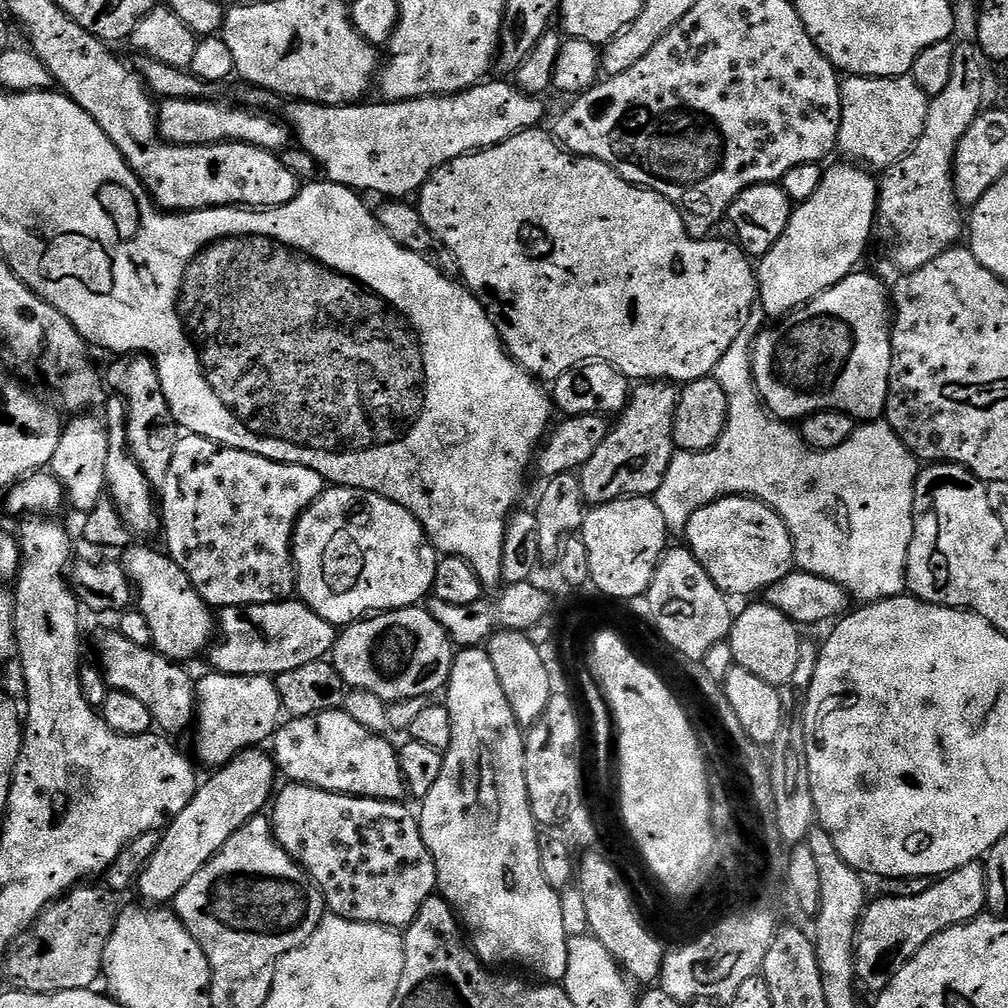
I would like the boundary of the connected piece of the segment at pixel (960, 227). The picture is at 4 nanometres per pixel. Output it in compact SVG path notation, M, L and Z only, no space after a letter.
M962 42L956 44L956 49L954 50L954 63L952 67L952 73L950 73L950 83L945 86L942 90L942 94L931 97L928 102L928 113L926 114L926 126L922 130L922 134L918 138L918 142L914 145L906 155L904 155L898 163L891 165L879 177L878 180L878 224L879 227L884 227L894 239L897 240L897 244L892 248L892 260L894 263L900 267L899 271L901 273L913 272L918 270L922 266L926 266L928 262L934 262L934 258L938 258L948 248L955 248L961 243L962 237L966 232L966 216L964 216L960 211L962 211L962 205L959 200L956 199L956 187L952 181L952 167L954 166L954 158L956 157L956 151L958 150L958 142L962 142L962 134L966 134L966 130L970 130L970 126L974 122L974 118L979 116L982 109L982 84L986 75L986 69L984 69L984 64L986 65L985 57L982 55L979 47L975 43L969 42L969 44L962 44Z

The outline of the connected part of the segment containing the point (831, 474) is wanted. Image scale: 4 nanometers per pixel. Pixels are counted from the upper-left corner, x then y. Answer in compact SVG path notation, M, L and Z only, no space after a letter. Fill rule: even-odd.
M746 330L742 334L738 334L738 338L734 338L734 346L730 346L730 350L726 350L726 354L722 354L722 362L718 362L714 373L718 386L722 386L722 390L726 390L726 398L728 399L728 421L724 427L722 438L718 438L716 445L708 449L707 452L673 451L672 461L666 470L666 478L662 478L662 486L658 486L654 497L658 510L662 510L662 518L666 518L669 533L687 533L688 523L693 514L702 506L713 504L716 500L723 500L726 496L755 498L763 504L769 504L786 522L786 526L790 530L790 538L794 542L794 558L796 559L796 568L799 571L818 574L822 578L830 578L830 582L838 582L838 586L847 588L849 597L853 601L860 600L856 602L863 602L864 604L873 604L875 600L888 600L891 596L901 595L908 583L908 547L912 537L912 495L916 489L916 477L918 475L916 457L908 451L908 447L892 433L892 429L884 422L868 422L857 427L849 440L842 442L842 446L838 446L829 452L818 452L809 448L804 443L804 438L799 431L791 423L776 419L764 407L760 397L756 395L756 383L752 373L753 339L754 336L751 331Z

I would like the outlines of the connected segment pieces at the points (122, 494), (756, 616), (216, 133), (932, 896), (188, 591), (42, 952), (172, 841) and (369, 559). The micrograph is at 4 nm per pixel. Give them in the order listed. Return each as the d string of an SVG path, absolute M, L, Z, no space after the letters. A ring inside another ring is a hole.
M116 398L108 404L108 437L110 438L110 452L106 454L106 489L111 503L115 504L124 524L137 537L148 536L158 528L158 504L154 499L154 488L148 485L148 476L140 469L140 464L131 456L126 427L126 405L123 399Z
M767 602L752 604L735 613L732 622L732 635L727 642L734 650L736 667L750 670L750 674L758 674L762 682L770 682L777 686L785 686L797 679L796 671L802 663L801 629L782 610L774 610Z
M180 96L169 100L161 99L156 113L156 124L160 127L160 137L170 144L222 144L235 142L253 144L255 148L264 148L267 152L279 153L280 148L290 140L290 128L283 119L275 120L272 114L261 114L247 107L231 108L228 104L215 104L209 98L183 100ZM260 115L260 116L259 116Z
M977 862L947 872L926 890L926 894L881 896L881 900L873 904L871 901L865 907L860 925L856 927L856 978L859 987L871 994L879 994L930 938L942 930L970 922L985 911L988 899L984 865Z
M139 543L123 549L122 567L132 581L138 610L150 626L151 647L168 660L188 662L184 660L194 659L200 651L203 653L213 639L213 609L197 594L190 578L186 578L182 566L178 566L178 562L174 562L167 551L143 548Z
M88 882L64 893L59 900L55 900L44 909L44 913L24 933L14 950L9 951L6 961L8 976L16 983L13 985L19 991L33 992L34 994L54 994L66 990L91 989L95 985L92 983L101 979L102 954L106 950L106 942L110 942L110 934L116 925L118 915L116 900L118 900L118 896L106 886L99 887L95 888L92 882Z
M260 746L248 748L244 752L239 752L231 762L223 765L219 770L213 771L216 773L205 784L203 781L197 787L186 810L182 810L182 814L174 817L163 829L158 850L154 850L150 862L140 871L138 889L140 888L141 894L148 899L145 901L156 906L164 906L175 901L182 886L186 886L186 882L190 882L190 878L194 878L194 874L198 874L198 870L202 870L202 866L206 866L206 862L210 862L210 858L214 858L214 854L218 850L222 850L222 846L226 846L229 838L243 824L250 822L255 816L261 815L269 807L274 796L274 789L277 787L278 769L275 759L269 753L267 756L263 752L264 750Z
M329 487L301 514L296 533L292 536L295 595L310 606L314 614L337 626L353 624L355 620L378 612L417 607L432 591L437 559L436 547L429 542L424 527L410 510L365 488Z

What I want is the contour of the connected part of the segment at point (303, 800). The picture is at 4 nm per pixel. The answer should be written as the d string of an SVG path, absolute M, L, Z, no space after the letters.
M288 782L285 785L284 789L281 787L275 793L274 803L270 808L272 833L276 836L276 841L282 846L282 850L286 850L286 854L290 854L290 858L294 858L294 862L298 862L309 878L318 885L320 892L324 895L325 909L331 915L342 918L343 920L362 922L363 924L381 924L383 928L393 930L403 930L409 924L412 924L414 918L418 918L418 914L425 902L437 891L434 858L430 854L426 842L422 842L417 813L413 809L411 812L406 806L407 803L397 802L395 800L372 800L368 796L345 796L343 792L327 792L321 788L312 788L308 784Z

